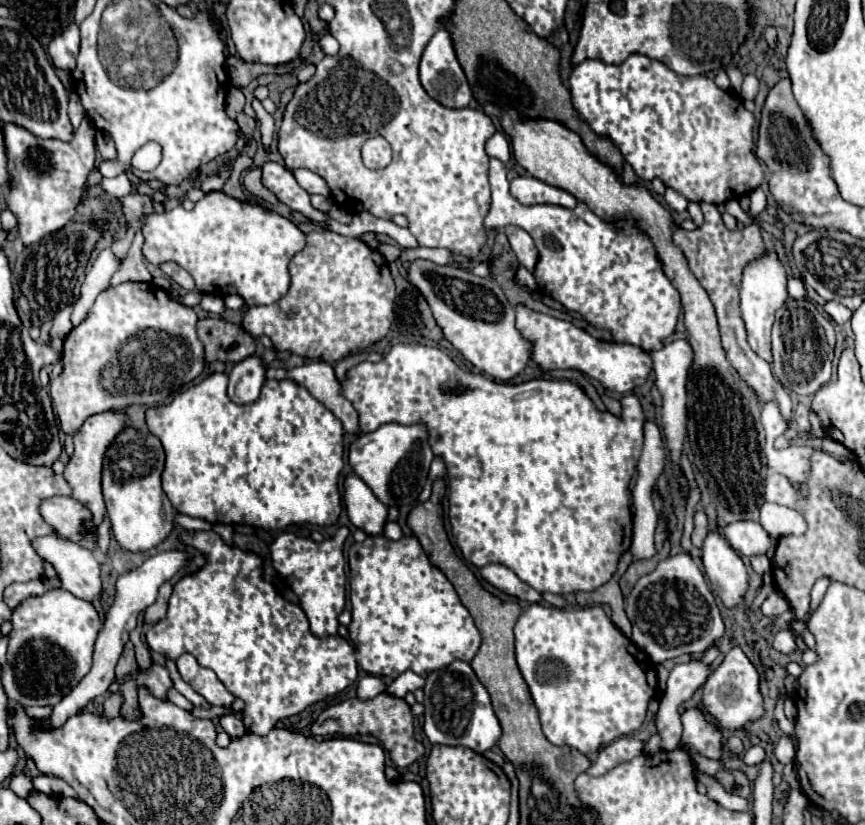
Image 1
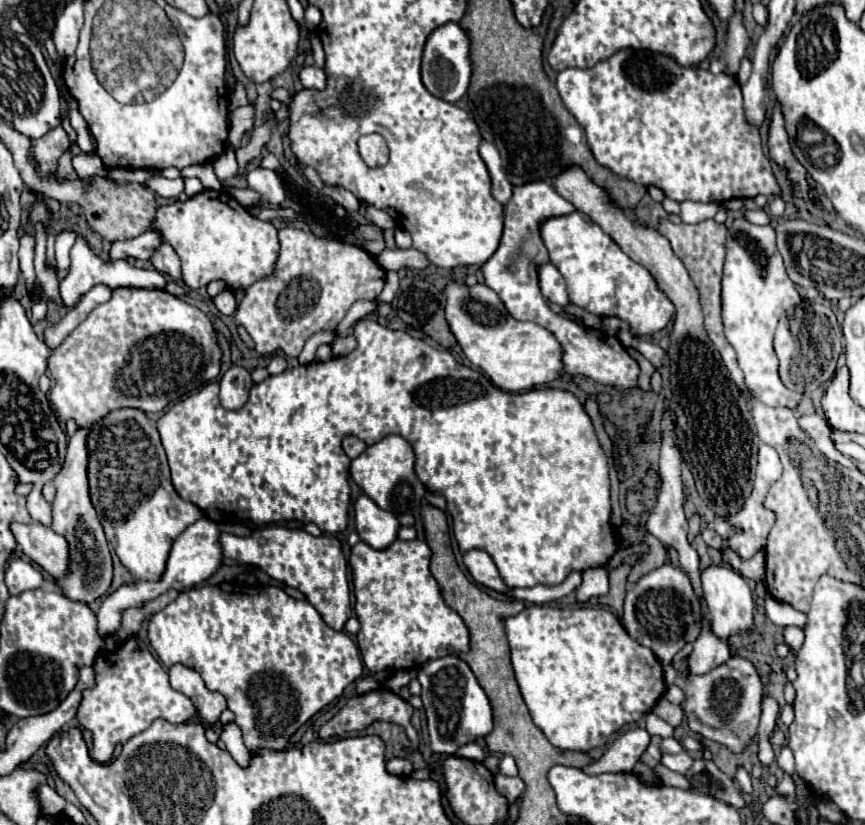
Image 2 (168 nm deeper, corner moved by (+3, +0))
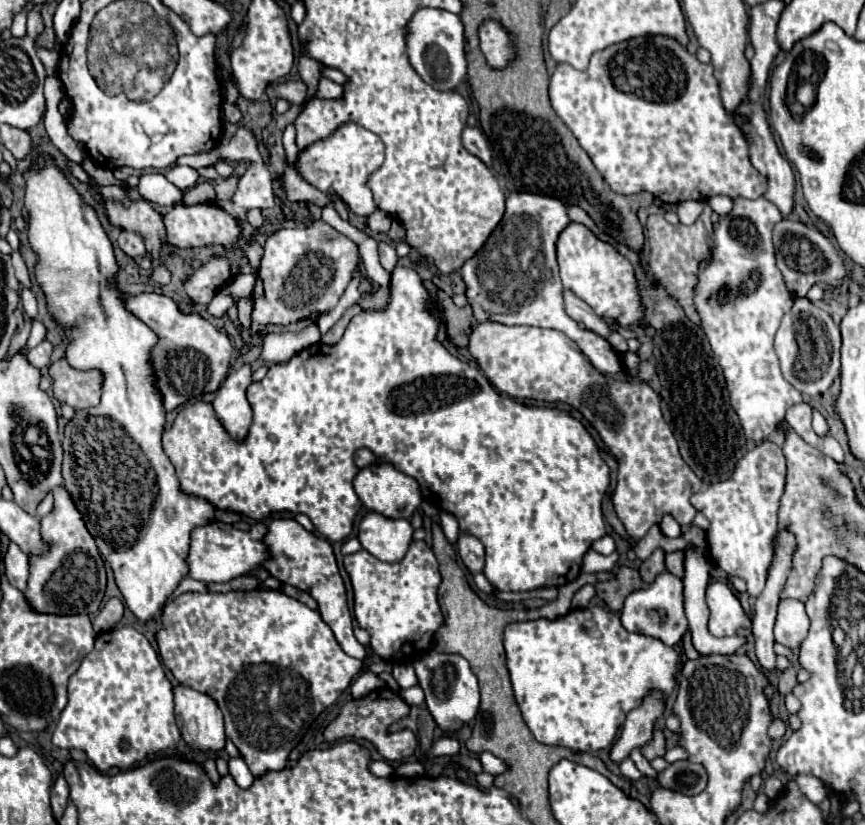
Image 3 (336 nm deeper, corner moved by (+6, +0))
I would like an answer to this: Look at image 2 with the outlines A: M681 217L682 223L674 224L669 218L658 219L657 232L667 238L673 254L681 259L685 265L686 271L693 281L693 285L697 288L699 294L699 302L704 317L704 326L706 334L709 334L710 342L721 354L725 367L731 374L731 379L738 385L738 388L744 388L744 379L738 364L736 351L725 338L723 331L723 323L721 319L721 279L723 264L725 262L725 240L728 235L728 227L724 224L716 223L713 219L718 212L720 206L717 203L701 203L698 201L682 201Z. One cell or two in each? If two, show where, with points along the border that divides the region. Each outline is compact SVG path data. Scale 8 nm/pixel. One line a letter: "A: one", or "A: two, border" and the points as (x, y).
A: two, border (712, 218), (694, 223), (682, 222)

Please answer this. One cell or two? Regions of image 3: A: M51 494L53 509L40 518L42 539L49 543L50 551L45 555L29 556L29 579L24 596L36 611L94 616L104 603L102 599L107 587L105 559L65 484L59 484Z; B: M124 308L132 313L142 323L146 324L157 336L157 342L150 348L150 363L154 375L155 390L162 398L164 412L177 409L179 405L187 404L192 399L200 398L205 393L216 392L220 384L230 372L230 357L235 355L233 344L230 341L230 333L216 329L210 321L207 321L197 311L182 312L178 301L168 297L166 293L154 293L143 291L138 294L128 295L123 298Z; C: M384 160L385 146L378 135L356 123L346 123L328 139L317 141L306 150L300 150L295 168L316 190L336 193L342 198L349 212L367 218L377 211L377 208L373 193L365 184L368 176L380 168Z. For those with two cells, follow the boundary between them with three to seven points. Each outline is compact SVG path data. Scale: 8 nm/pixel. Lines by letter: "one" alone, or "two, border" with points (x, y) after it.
A: one
B: one
C: one

